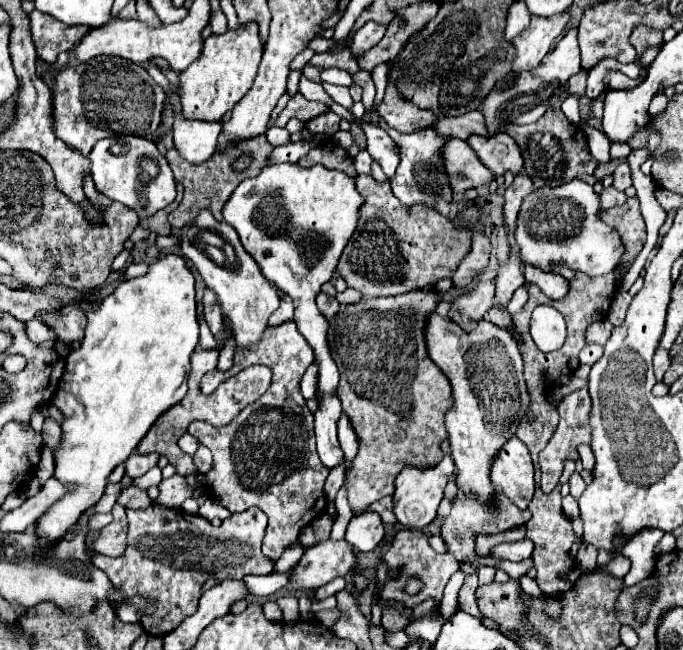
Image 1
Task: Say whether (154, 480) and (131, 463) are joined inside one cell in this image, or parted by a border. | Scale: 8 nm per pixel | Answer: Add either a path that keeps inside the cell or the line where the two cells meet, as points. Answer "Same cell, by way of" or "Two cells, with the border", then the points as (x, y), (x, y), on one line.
Two cells, with the border (130, 479), (141, 477), (142, 475), (145, 475), (150, 469), (152, 469), (152, 467), (157, 466)

